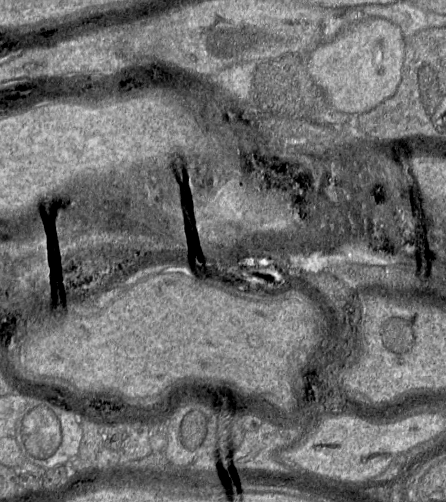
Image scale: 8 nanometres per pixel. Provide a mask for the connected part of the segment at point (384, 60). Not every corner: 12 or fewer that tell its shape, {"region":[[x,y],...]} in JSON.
{"region":[[383,18],[343,29],[308,73],[348,115],[393,96],[405,38]]}

